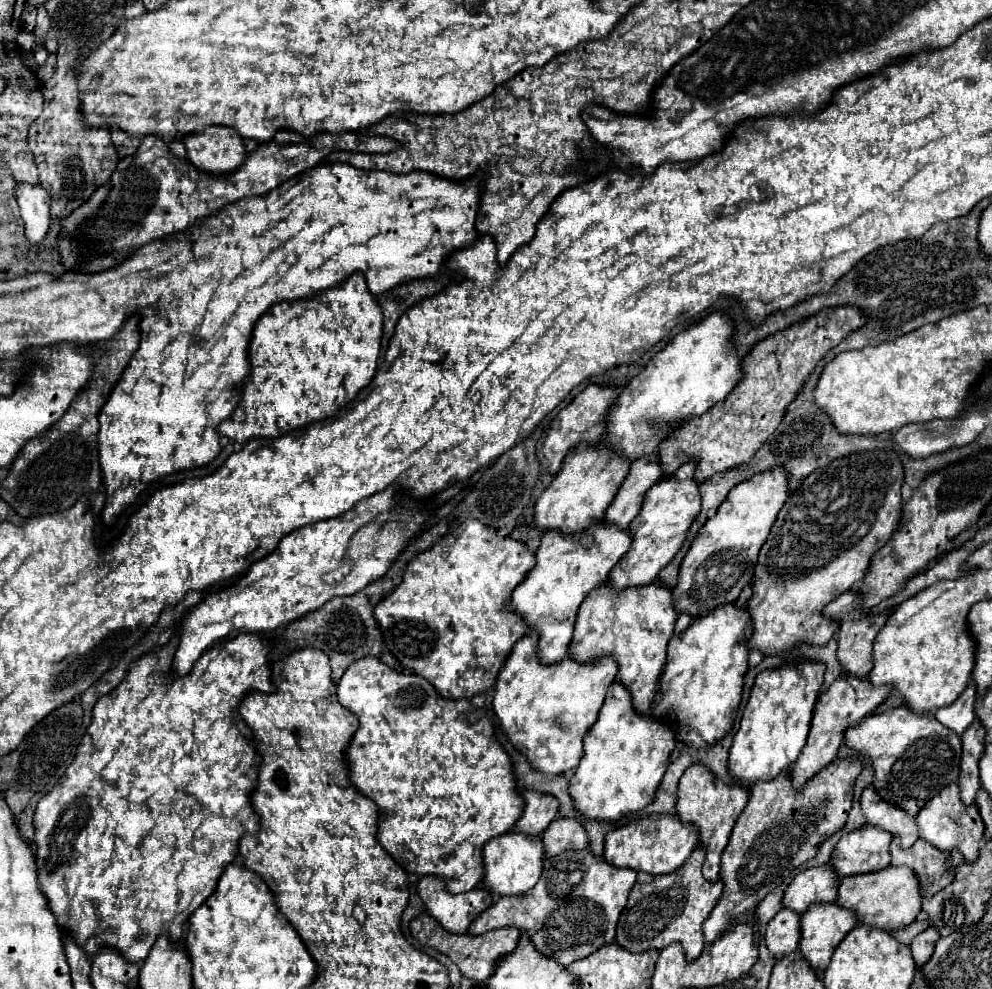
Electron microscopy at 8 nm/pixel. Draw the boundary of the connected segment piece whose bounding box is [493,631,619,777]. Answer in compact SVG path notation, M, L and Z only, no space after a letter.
M529 631L519 643L515 643L511 655L507 657L497 677L493 709L499 727L507 733L509 741L517 745L517 749L529 759L529 763L535 769L543 771L545 775L555 777L555 775L569 773L579 765L583 757L583 739L597 721L599 709L605 701L605 693L609 685L615 681L619 665L613 657L597 657L595 661L581 663L571 655L565 655L561 661L553 665L543 665L537 655L537 641L539 641L539 633Z

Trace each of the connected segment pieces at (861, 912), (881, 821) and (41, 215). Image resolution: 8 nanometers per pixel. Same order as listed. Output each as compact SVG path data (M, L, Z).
M889 865L875 873L849 875L841 879L837 903L841 907L853 909L859 917L859 923L865 923L865 925L871 925L883 931L895 931L895 929L901 929L913 923L921 911L919 879L915 871L907 865L899 865L899 867Z
M869 785L863 795L861 795L861 809L863 815L867 817L867 823L883 827L891 831L893 835L901 837L901 847L909 849L917 839L919 839L919 829L915 823L915 817L903 813L903 809L883 801L875 787Z
M19 185L17 203L25 223L25 237L31 245L39 245L49 229L49 197L41 185Z

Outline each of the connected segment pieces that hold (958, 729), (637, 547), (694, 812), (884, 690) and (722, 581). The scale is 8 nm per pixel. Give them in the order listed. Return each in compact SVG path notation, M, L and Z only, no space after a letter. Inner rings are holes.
M971 681L967 685L967 689L957 697L957 701L953 701L951 705L939 709L935 713L935 717L949 729L953 729L957 735L963 735L963 731L971 725L971 721L975 719L975 683Z
M687 461L675 473L663 477L645 493L643 509L639 511L637 519L629 525L629 531L633 535L633 545L609 573L611 587L621 591L627 587L653 583L659 571L681 549L683 541L687 539L687 531L695 521L695 517L699 515L699 511L701 511L701 499L699 499L699 483L695 479L695 461Z
M695 763L687 767L683 777L679 779L679 797L677 797L677 815L681 817L683 823L693 823L699 827L699 839L707 849L707 861L703 863L703 877L709 881L719 879L719 863L721 863L721 853L731 837L733 825L747 805L749 791L735 783L727 785L721 779L717 779L705 765Z
M841 675L839 679L835 679L829 685L829 689L825 689L819 695L819 701L815 705L815 713L813 713L807 745L803 747L803 751L801 751L801 755L795 761L793 771L791 771L793 785L795 787L803 787L809 777L813 777L825 765L829 765L835 759L839 745L843 743L843 733L847 731L847 727L853 727L863 717L871 715L887 699L889 693L891 693L889 685L875 687L875 685L871 685L869 679L859 679L859 677L853 677L853 675Z
M783 467L757 473L751 481L743 481L731 489L717 513L699 529L679 571L679 583L673 589L677 613L689 613L693 619L713 611L719 605L733 603L745 585L751 583L757 555L775 523L777 513L789 497L787 473Z

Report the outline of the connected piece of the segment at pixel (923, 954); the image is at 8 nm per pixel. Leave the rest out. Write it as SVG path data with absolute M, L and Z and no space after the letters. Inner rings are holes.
M929 927L929 929L925 929L923 933L919 933L915 939L913 939L913 943L911 943L911 951L913 951L913 957L915 957L915 961L919 963L919 965L925 965L929 959L931 959L931 955L933 955L933 949L935 949L935 943L939 941L939 931L937 931L937 927Z

